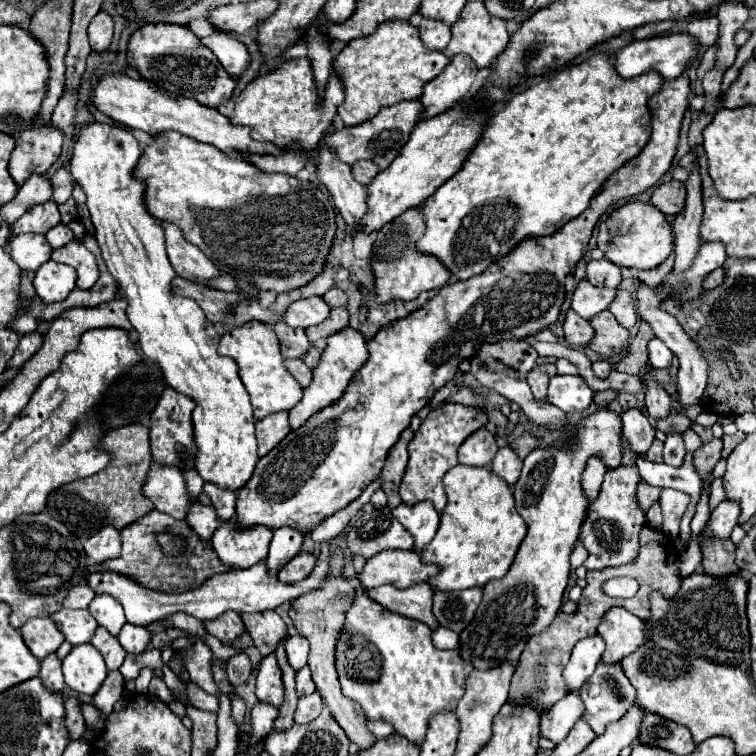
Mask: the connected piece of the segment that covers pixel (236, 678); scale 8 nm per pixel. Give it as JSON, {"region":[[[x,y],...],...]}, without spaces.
{"region":[[[240,652],[228,660],[228,680],[232,686],[240,686],[252,674],[252,660],[246,652]]]}

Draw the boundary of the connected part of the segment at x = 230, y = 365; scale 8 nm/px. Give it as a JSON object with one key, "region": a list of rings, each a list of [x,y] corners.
{"region":[[[92,122],[74,144],[70,172],[88,196],[86,206],[94,224],[94,236],[110,274],[118,280],[120,298],[128,300],[126,314],[138,332],[140,350],[160,366],[168,386],[196,402],[192,424],[200,450],[196,456],[198,474],[220,488],[238,490],[250,480],[250,472],[258,462],[248,392],[238,376],[236,362],[218,354],[220,334],[206,320],[202,308],[194,300],[172,292],[176,272],[164,250],[164,228],[146,208],[146,182],[134,176],[140,156],[142,150],[132,132]]]}

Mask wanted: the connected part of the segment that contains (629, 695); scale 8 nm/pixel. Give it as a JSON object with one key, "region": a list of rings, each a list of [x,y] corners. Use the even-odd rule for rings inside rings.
{"region":[[[600,662],[596,672],[590,676],[590,680],[586,680],[586,686],[580,688],[580,698],[584,700],[584,706],[586,706],[582,720],[588,722],[596,734],[602,734],[608,724],[620,720],[630,710],[630,706],[634,706],[636,692],[630,680],[626,678],[626,674],[622,672],[622,664],[602,664]]]}

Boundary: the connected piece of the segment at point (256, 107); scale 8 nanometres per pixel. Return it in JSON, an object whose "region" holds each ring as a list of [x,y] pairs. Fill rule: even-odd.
{"region":[[[286,58],[264,76],[254,78],[236,98],[234,114],[230,116],[232,124],[244,124],[252,128],[252,138],[260,142],[274,142],[278,148],[290,148],[292,142],[298,142],[304,152],[316,148],[324,132],[332,126],[336,118],[336,108],[344,100],[342,78],[332,70],[326,84],[324,98],[318,96],[318,86],[312,78],[310,58]]]}

